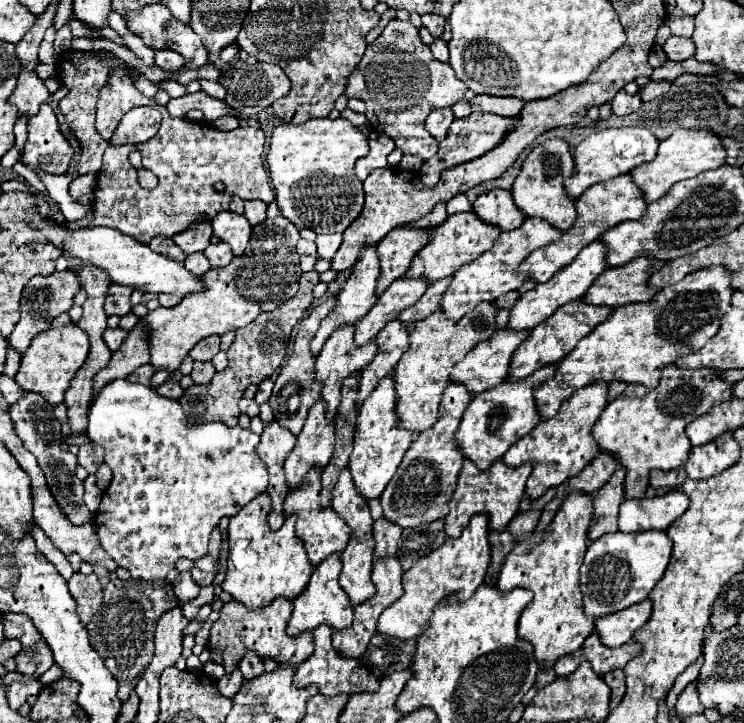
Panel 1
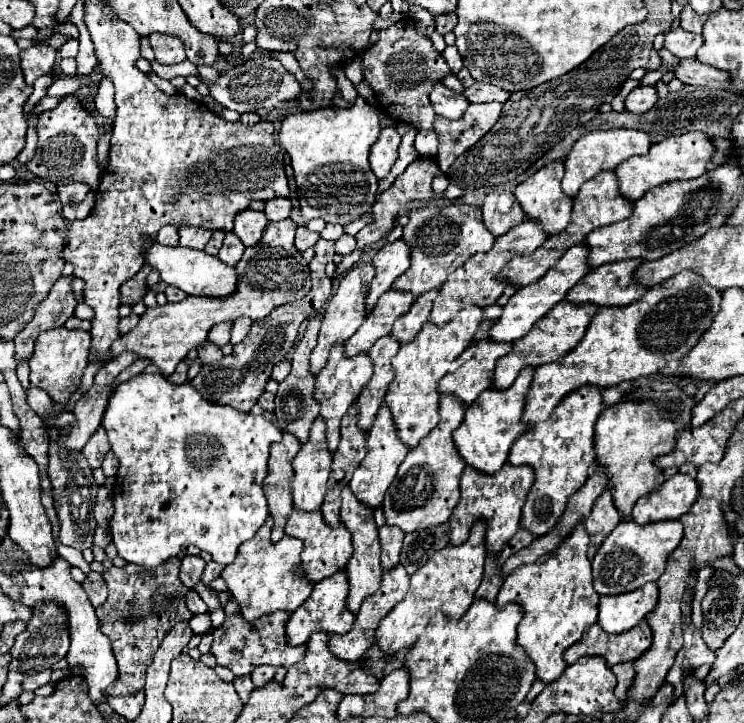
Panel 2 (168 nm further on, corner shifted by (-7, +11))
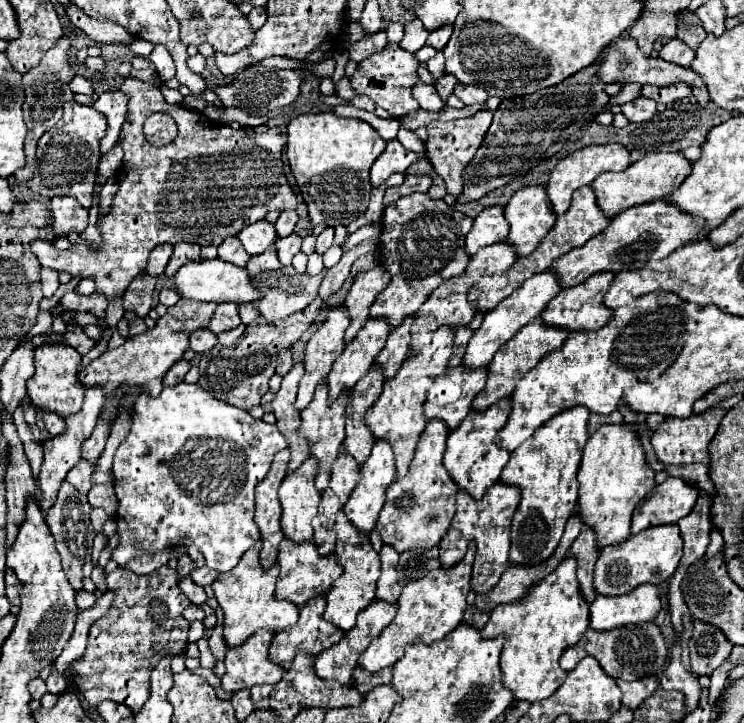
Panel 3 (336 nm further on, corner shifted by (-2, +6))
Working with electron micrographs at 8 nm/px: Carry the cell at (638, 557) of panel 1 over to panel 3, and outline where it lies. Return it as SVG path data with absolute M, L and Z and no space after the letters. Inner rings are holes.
M677 525L651 527L643 533L631 535L627 541L621 541L619 545L609 545L601 549L595 565L595 591L599 595L625 595L643 583L659 585L675 573L681 555L683 539Z

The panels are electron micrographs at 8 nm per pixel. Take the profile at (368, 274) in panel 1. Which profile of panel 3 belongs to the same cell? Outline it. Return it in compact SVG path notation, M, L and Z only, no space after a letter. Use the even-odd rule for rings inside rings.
M341 303L329 309L327 319L319 325L315 335L309 339L305 349L305 375L299 383L299 393L295 407L301 411L313 399L315 387L327 377L331 371L333 361L345 349L345 329L349 327L349 313L347 307Z

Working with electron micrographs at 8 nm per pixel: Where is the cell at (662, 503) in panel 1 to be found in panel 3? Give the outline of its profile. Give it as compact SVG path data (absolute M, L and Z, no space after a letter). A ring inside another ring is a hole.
M669 477L665 483L657 485L651 497L635 509L631 533L639 533L655 525L677 523L681 517L691 513L697 497L699 491L693 485L679 477Z

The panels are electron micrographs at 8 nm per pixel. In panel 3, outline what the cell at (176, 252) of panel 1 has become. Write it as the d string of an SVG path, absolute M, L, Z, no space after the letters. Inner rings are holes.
M157 245L149 255L149 263L147 263L145 271L151 273L153 277L163 275L163 271L171 259L171 253L173 253L173 245Z

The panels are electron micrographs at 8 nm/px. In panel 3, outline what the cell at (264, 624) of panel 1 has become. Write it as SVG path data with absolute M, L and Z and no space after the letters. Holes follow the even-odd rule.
M269 629L253 633L243 645L227 647L225 653L225 675L221 677L221 687L229 693L235 693L245 687L253 687L257 683L275 685L285 669L271 663L269 645L273 641Z

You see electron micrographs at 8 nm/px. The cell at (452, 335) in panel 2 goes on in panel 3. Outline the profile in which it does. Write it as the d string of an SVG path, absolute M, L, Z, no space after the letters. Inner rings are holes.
M447 325L439 327L433 333L433 341L429 345L425 345L419 353L409 355L403 361L403 365L399 367L399 373L391 381L385 381L383 393L379 395L375 405L371 405L371 409L367 409L365 423L371 429L373 437L381 437L381 439L389 441L389 445L393 447L399 479L407 473L407 467L415 455L415 445L419 443L419 437L427 425L427 419L423 417L425 393L431 387L431 383L435 381L435 377L439 377L439 373L447 369L451 353L453 353L453 339L455 339L455 329L451 329Z

